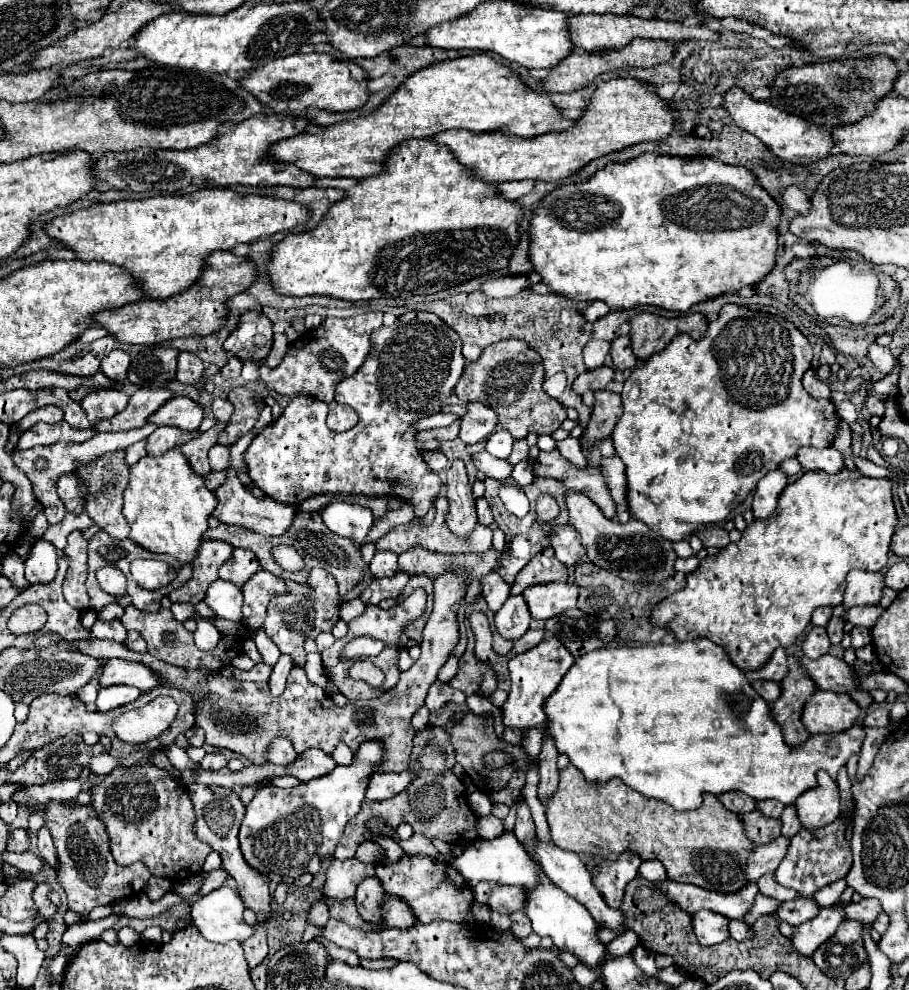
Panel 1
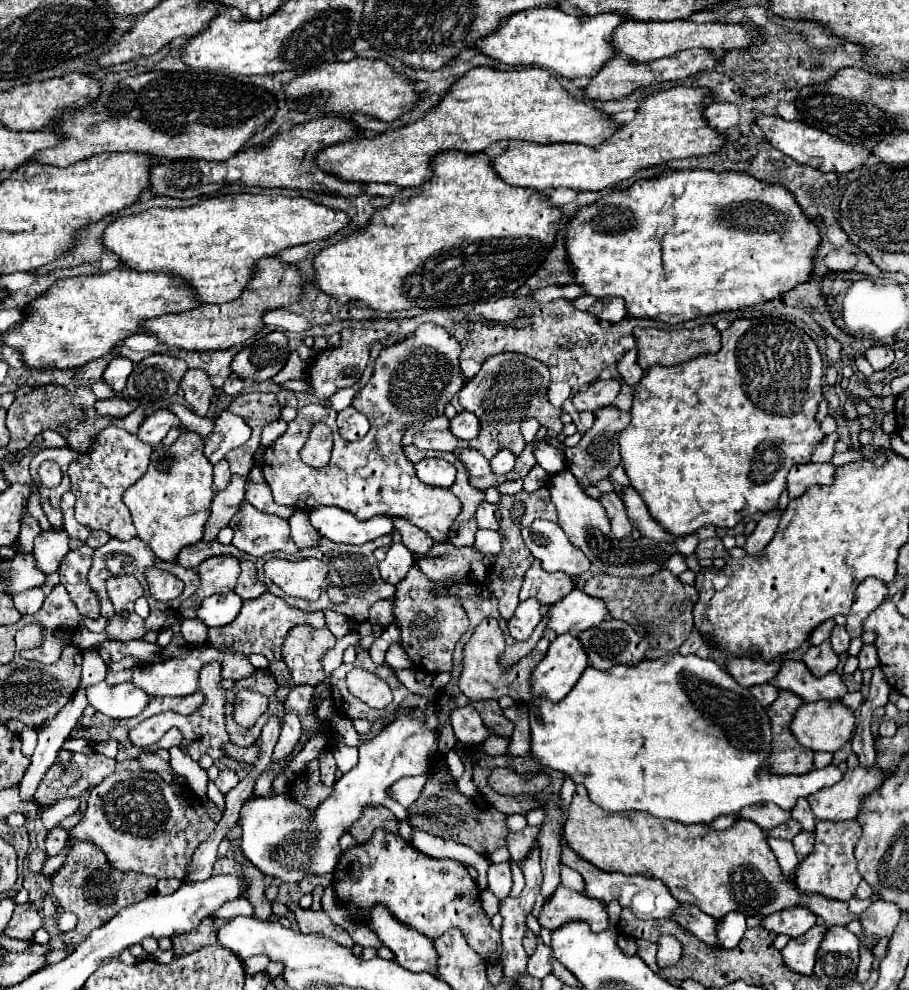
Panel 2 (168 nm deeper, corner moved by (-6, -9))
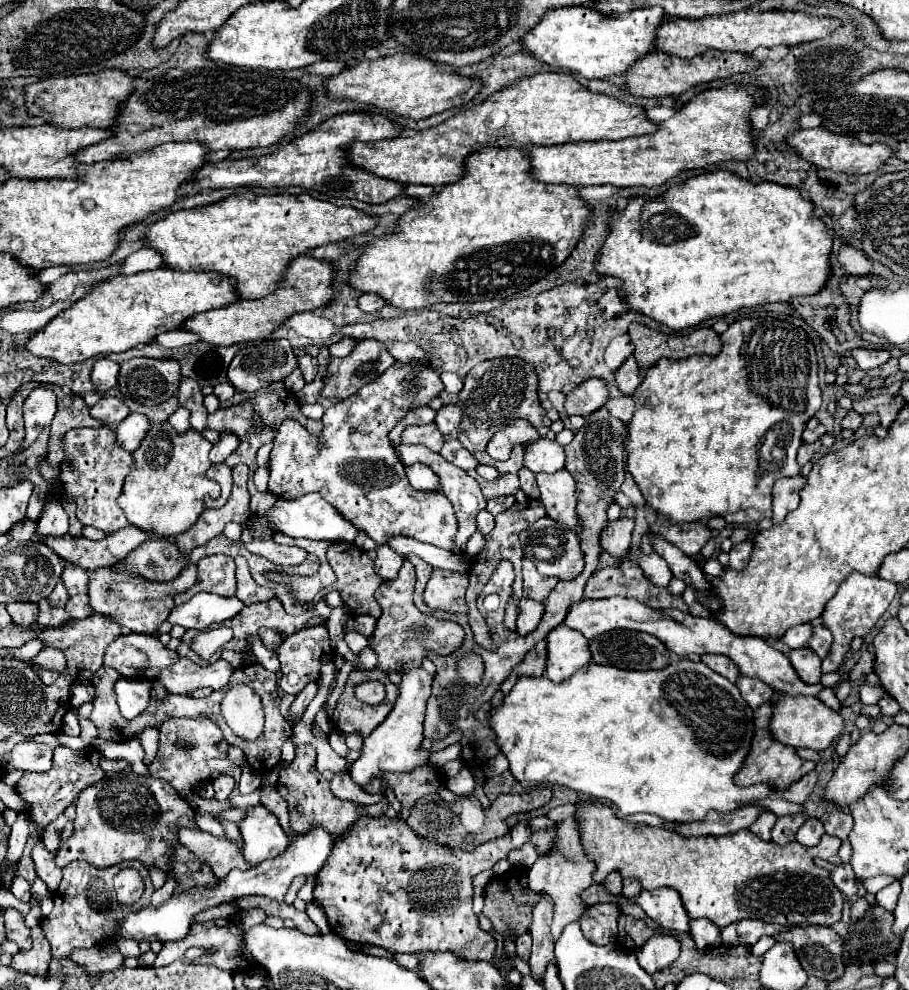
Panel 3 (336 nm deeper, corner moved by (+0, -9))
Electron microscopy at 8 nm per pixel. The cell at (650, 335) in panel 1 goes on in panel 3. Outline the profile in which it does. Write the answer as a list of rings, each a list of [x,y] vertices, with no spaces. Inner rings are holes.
[[[631,324],[629,336],[635,346],[635,360],[639,368],[651,368],[659,358],[683,360],[693,354],[715,356],[721,350],[719,334],[711,328],[699,328],[683,334],[663,334],[643,324]]]

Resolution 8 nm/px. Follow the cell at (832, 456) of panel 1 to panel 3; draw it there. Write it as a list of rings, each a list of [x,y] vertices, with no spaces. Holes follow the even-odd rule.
[[[793,476],[793,478],[779,478],[773,488],[773,522],[779,524],[787,512],[795,510],[799,506],[799,492],[807,484],[805,476]]]

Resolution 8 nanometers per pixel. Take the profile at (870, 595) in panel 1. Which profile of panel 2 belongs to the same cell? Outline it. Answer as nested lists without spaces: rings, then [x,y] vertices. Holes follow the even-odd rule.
[[[865,578],[855,592],[855,602],[847,614],[847,634],[851,638],[859,638],[863,634],[863,622],[865,618],[887,600],[887,584],[877,578]]]

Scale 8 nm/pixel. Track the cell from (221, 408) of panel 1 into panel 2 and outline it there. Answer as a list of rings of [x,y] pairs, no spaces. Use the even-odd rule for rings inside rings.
[[[223,410],[215,420],[213,432],[205,438],[205,456],[211,464],[217,464],[225,458],[227,452],[239,448],[249,440],[251,432],[241,416],[233,416],[231,412]]]

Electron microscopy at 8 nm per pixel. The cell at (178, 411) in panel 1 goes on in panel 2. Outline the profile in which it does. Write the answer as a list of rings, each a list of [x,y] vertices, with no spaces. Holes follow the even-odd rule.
[[[159,408],[159,410],[153,410],[151,414],[145,416],[145,420],[141,422],[141,428],[139,428],[137,436],[141,440],[145,440],[147,444],[157,446],[167,436],[167,432],[173,426],[181,426],[179,418],[173,412],[169,412],[165,408]]]

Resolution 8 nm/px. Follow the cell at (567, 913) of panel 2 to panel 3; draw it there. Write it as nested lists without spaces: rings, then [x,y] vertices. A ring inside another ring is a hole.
[[[593,904],[583,912],[583,920],[579,920],[583,936],[593,944],[611,944],[617,936],[617,918],[621,912],[615,904]]]

